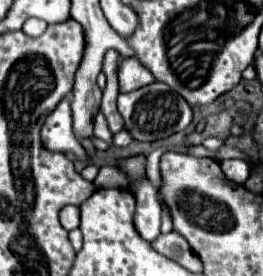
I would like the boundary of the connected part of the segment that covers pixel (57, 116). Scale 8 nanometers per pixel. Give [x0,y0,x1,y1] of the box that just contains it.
[42,98,86,158]

